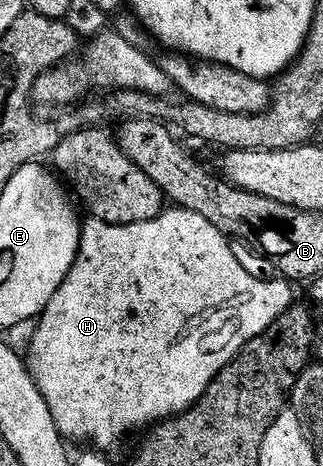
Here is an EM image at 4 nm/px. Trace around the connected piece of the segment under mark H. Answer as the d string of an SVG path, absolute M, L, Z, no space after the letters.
M179 206L165 207L157 216L149 220L139 220L138 222L130 222L129 224L108 224L105 220L97 220L95 218L88 218L81 223L80 226L80 244L77 246L76 257L73 264L69 268L69 272L62 278L61 284L54 294L50 295L50 300L46 302L44 309L36 316L34 325L36 329L32 332L32 341L28 344L27 355L30 357L30 371L36 380L40 393L46 398L47 408L51 412L51 417L55 422L56 428L59 430L61 437L70 440L70 437L82 438L88 440L102 448L108 448L118 443L126 434L136 430L139 426L145 427L155 423L157 420L165 420L171 416L175 416L177 412L186 409L201 396L202 390L213 380L214 374L218 372L241 349L241 346L254 338L258 334L262 334L262 330L266 330L266 326L270 326L270 322L274 322L274 318L278 318L278 314L282 314L288 309L289 304L293 303L294 296L292 296L293 285L287 279L275 278L276 280L259 280L256 276L251 276L246 269L240 264L232 264L232 256L228 252L224 252L224 243L226 237L224 233L219 232L214 226L210 226L210 222L206 222L206 218L202 218L202 214L192 212L188 208Z

